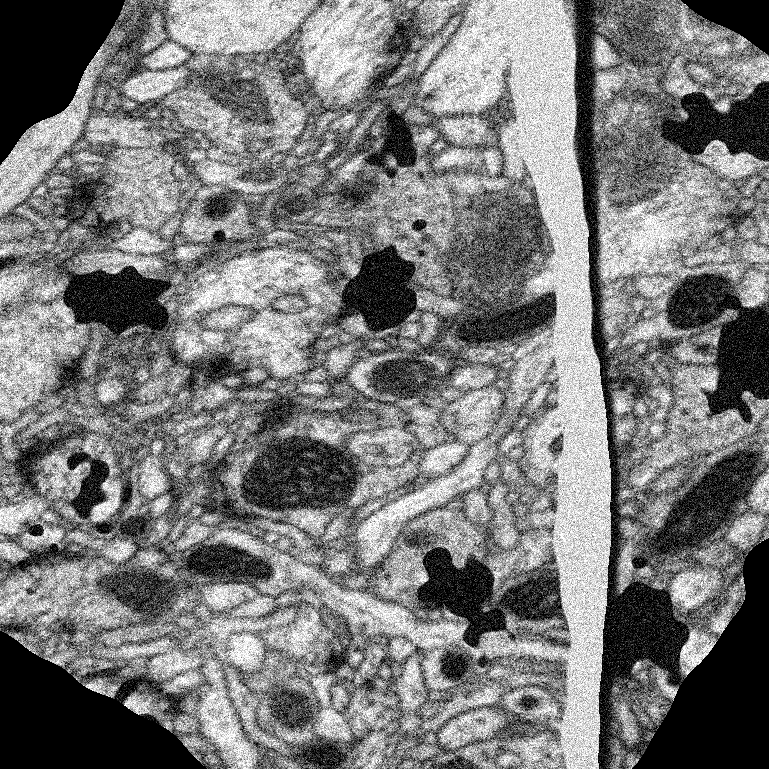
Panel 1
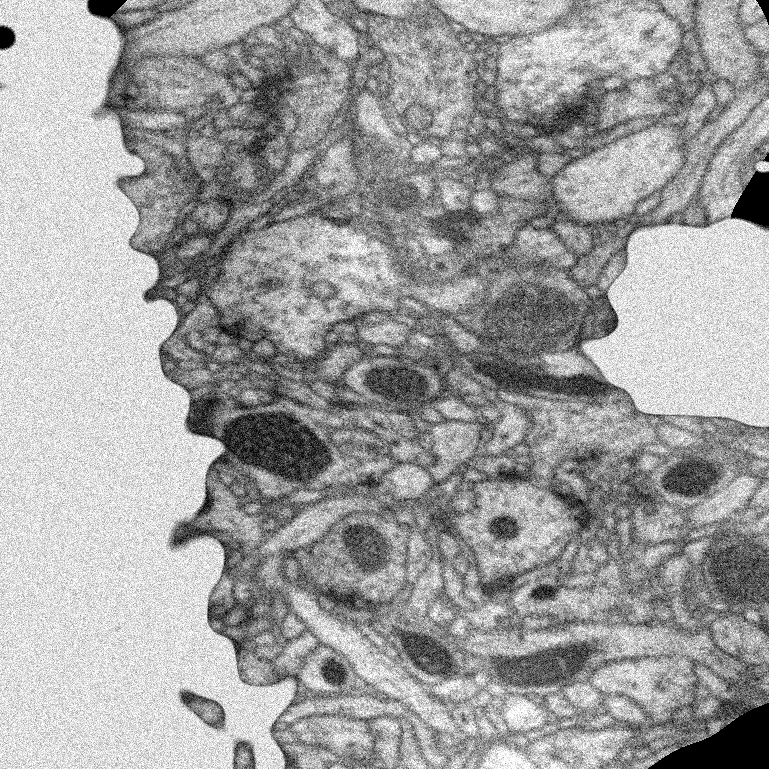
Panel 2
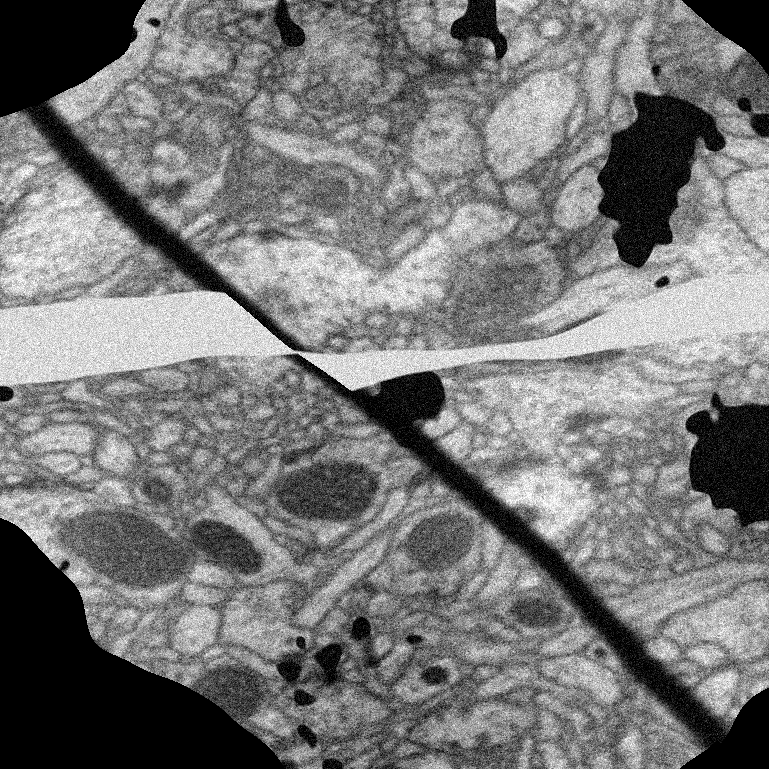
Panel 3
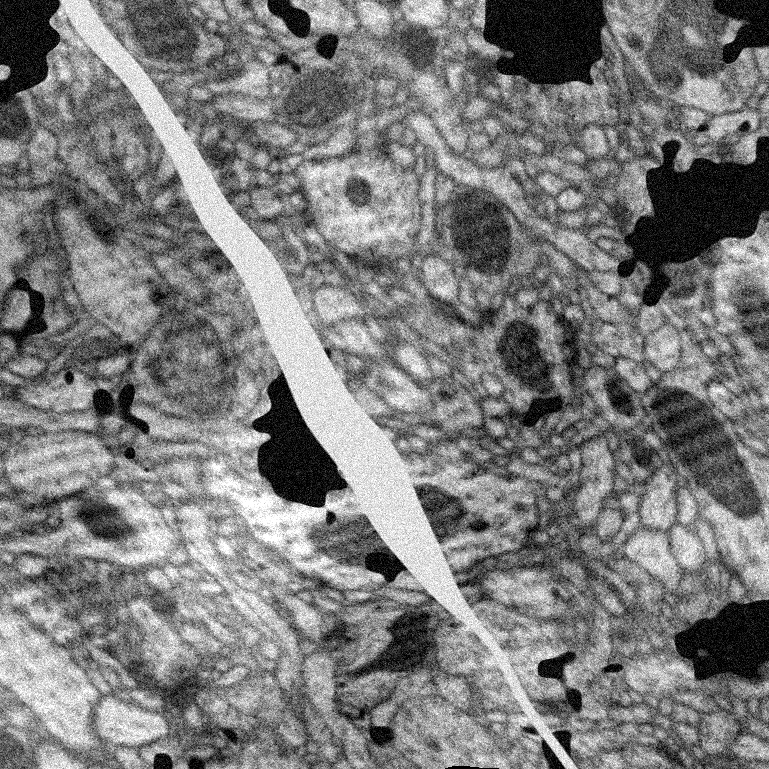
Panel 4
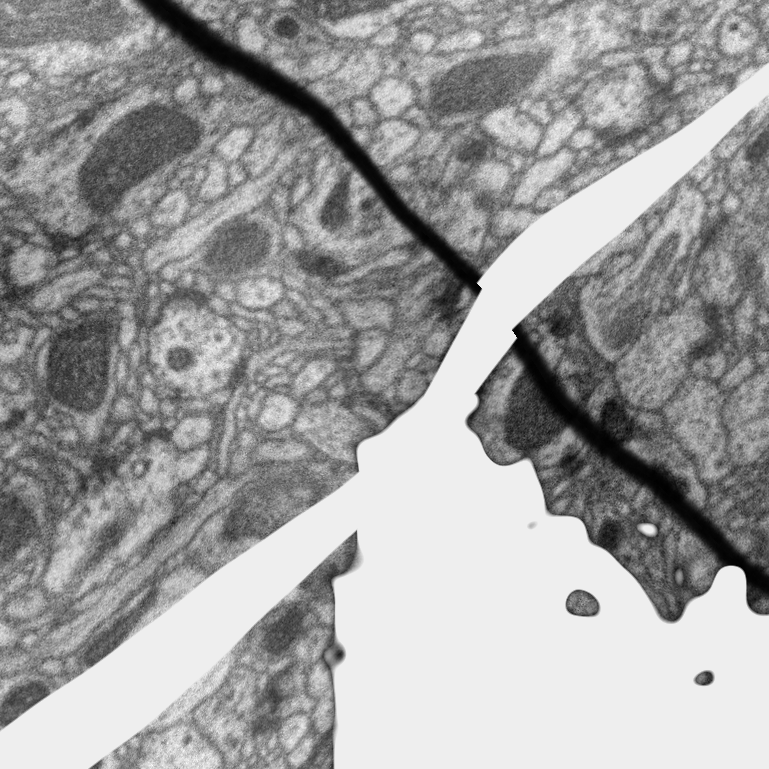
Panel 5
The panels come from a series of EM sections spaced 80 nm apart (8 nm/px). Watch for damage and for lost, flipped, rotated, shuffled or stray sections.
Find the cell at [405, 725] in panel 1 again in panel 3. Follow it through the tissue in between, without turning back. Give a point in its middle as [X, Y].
[391, 663]

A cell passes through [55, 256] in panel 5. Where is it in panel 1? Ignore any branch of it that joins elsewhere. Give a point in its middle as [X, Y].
[689, 591]

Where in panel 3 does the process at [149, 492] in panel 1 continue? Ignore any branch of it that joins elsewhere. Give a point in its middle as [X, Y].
[169, 432]

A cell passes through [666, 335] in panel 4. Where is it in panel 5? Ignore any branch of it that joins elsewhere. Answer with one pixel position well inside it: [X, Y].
[393, 97]

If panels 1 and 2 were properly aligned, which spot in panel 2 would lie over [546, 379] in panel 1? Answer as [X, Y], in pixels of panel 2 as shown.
[517, 450]

